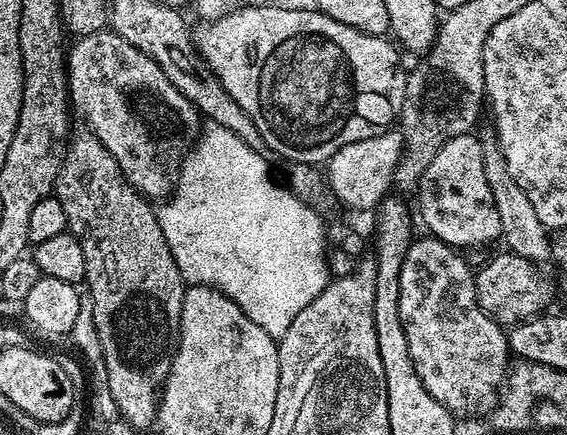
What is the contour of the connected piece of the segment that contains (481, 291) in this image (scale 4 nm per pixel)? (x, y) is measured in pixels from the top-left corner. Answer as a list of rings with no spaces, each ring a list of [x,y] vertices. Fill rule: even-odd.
[[[502,250],[482,269],[477,269],[474,278],[476,298],[489,316],[510,326],[529,320],[531,316],[543,315],[547,311],[546,303],[550,300],[550,284],[538,272],[541,272],[539,265],[533,264],[528,258],[520,258],[512,251]]]

